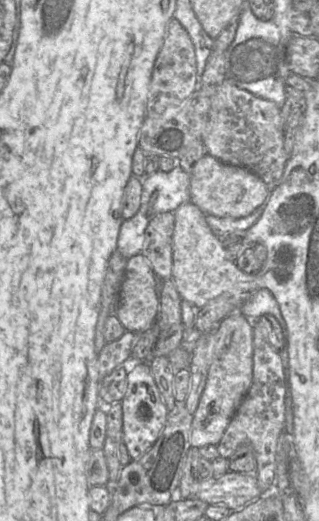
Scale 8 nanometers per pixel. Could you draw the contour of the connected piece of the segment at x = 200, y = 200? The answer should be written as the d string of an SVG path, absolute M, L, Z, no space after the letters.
M210 154L200 158L190 174L190 202L204 214L219 218L241 218L250 215L264 204L270 191L266 184L250 170L226 164Z

